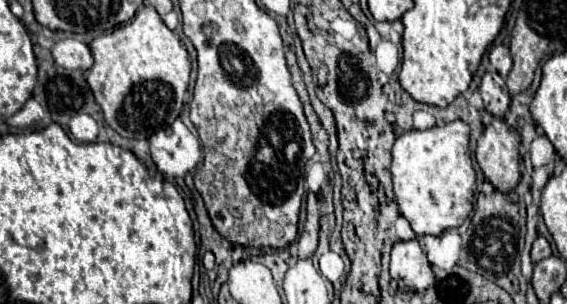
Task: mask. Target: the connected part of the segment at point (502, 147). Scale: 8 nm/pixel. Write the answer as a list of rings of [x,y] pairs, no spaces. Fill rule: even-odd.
[[[493,118],[479,138],[475,160],[485,174],[485,180],[499,192],[513,190],[521,178],[519,144],[521,136],[501,118]]]

